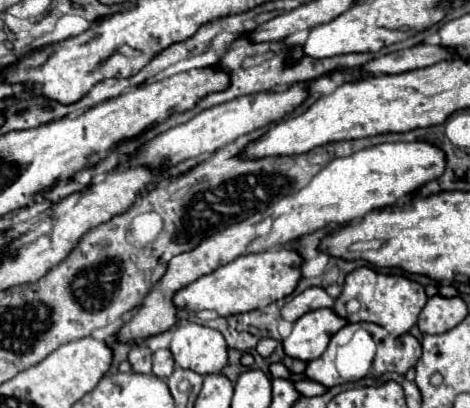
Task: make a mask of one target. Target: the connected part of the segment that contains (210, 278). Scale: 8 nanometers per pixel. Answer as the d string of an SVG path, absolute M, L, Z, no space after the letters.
M279 248L279 250L261 252L261 254L241 256L231 264L225 264L215 272L201 276L197 282L177 292L173 302L183 310L207 308L207 310L217 310L221 316L251 312L293 294L301 280L301 266L303 266L303 256L293 248Z

